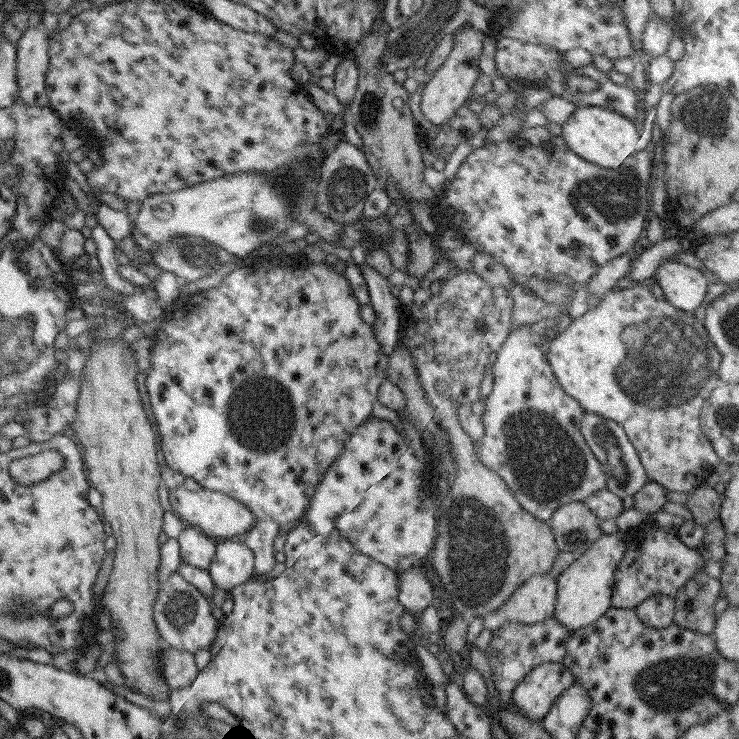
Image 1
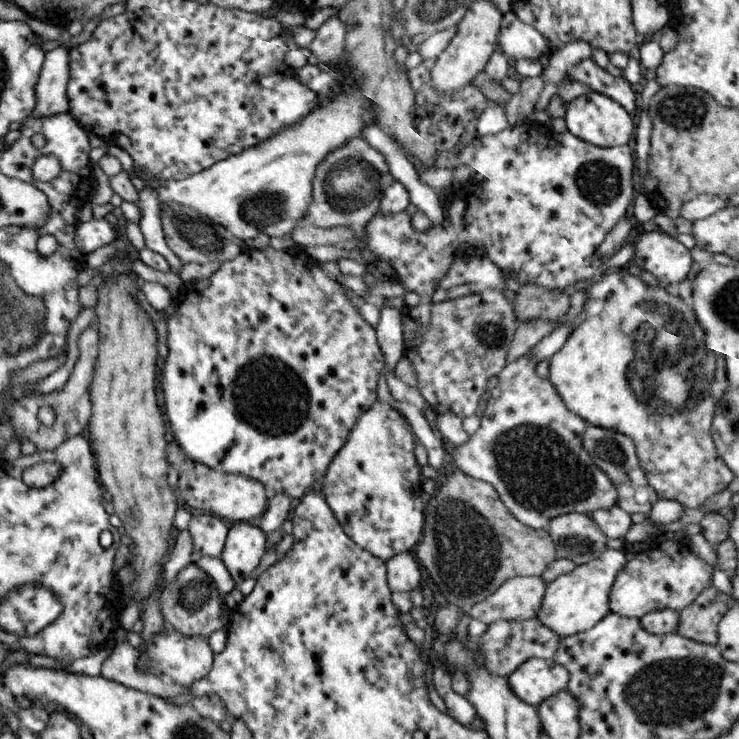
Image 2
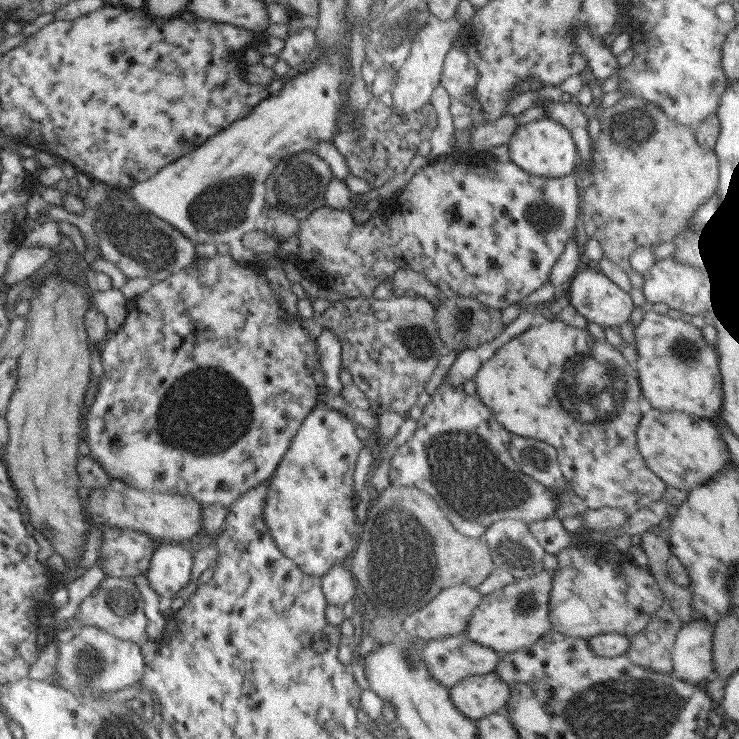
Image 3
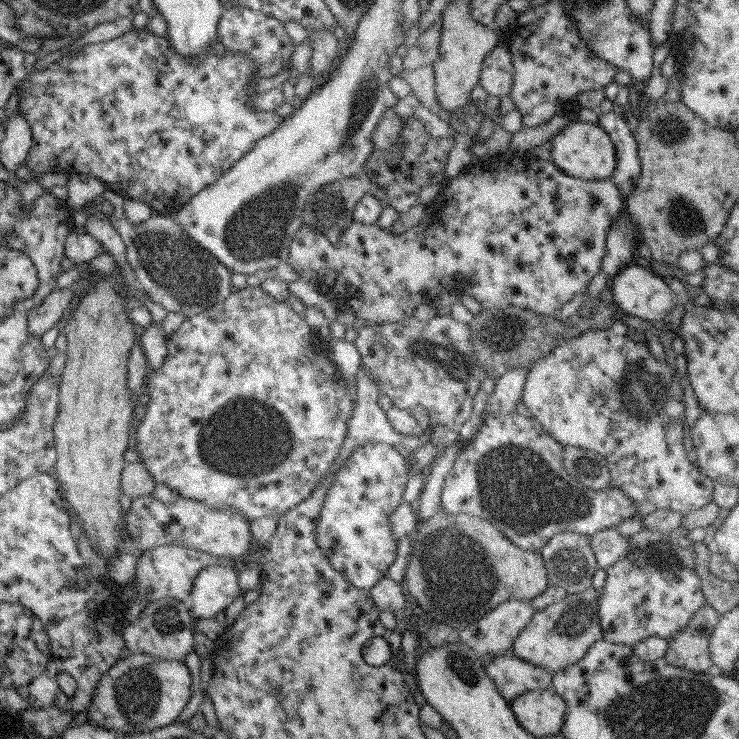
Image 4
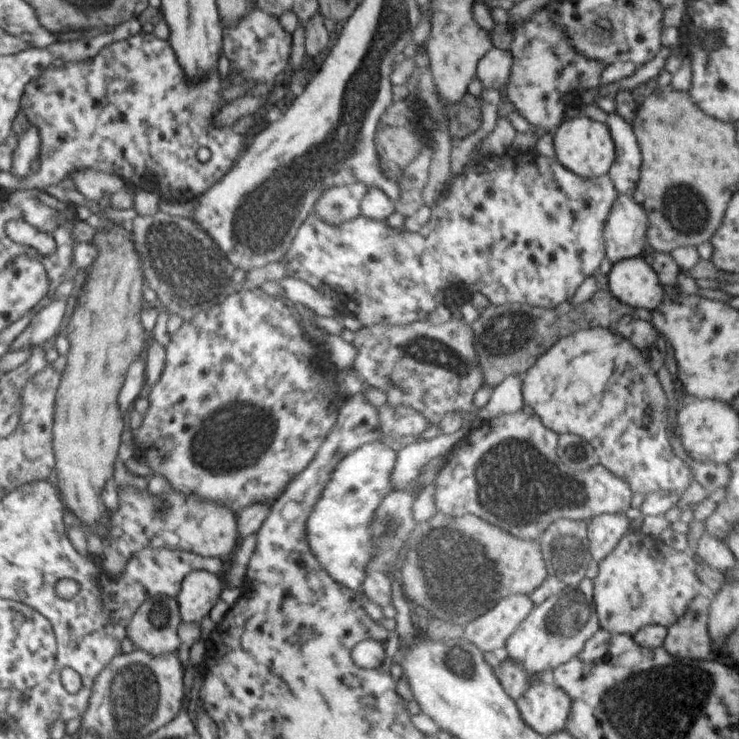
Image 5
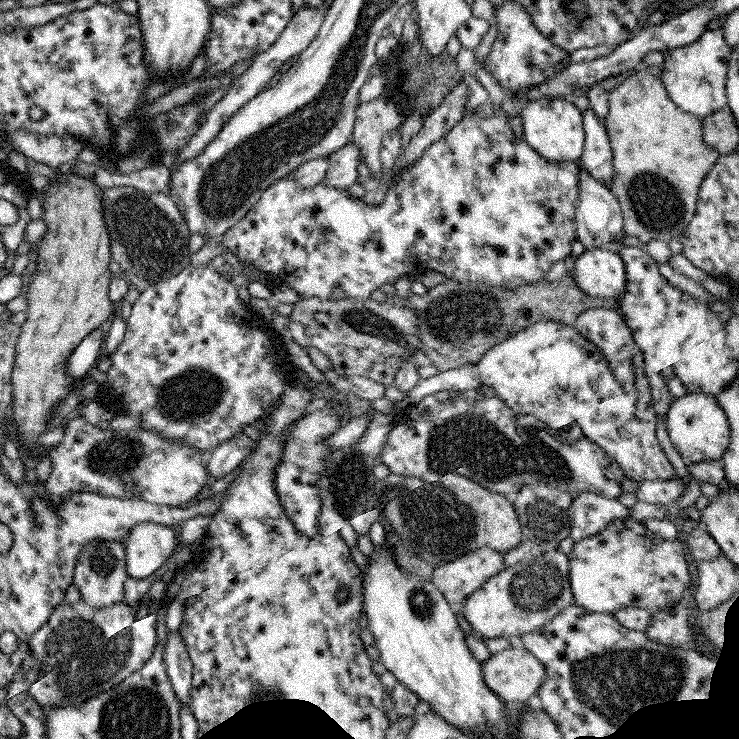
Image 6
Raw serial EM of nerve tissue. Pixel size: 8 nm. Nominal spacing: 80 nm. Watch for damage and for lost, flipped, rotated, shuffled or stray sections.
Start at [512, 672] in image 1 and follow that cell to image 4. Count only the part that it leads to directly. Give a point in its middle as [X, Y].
[513, 678]

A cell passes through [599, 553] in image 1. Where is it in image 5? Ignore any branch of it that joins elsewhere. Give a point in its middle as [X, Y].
[555, 631]

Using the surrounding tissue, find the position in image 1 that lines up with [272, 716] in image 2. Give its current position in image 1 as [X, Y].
[272, 717]

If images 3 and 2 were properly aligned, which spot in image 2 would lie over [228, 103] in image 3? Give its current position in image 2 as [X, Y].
[272, 105]

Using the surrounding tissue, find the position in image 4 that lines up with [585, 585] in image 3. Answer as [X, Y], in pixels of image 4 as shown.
[630, 591]

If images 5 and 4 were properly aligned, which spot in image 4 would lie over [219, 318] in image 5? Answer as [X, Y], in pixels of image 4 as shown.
[220, 321]

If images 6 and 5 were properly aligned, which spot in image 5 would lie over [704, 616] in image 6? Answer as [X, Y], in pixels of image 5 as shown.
[721, 630]

